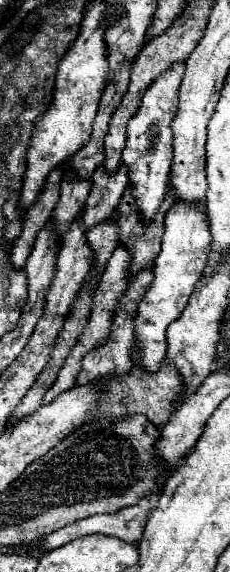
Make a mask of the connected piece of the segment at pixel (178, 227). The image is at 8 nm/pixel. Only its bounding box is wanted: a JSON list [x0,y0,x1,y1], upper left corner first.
[133,202,211,372]

